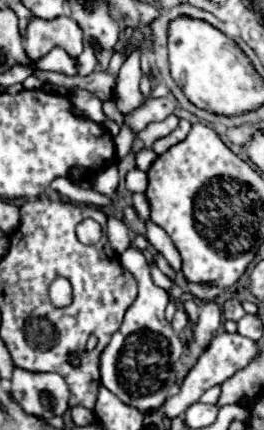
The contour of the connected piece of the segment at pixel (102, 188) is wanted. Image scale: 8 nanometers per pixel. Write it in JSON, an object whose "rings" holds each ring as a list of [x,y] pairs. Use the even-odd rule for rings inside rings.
{"rings":[[[111,163],[111,167],[105,167],[103,171],[99,171],[97,181],[95,181],[95,191],[103,193],[103,195],[113,195],[119,183],[119,175],[117,175],[117,165]]]}

